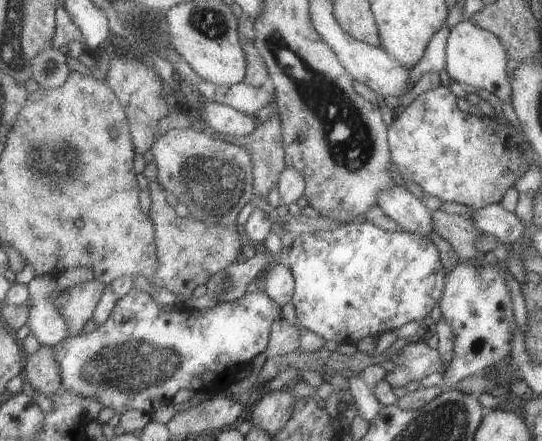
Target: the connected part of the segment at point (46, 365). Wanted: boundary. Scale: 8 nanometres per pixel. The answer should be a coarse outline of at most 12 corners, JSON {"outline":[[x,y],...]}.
{"outline":[[48,346],[27,355],[23,373],[33,389],[61,391],[60,365]]}

